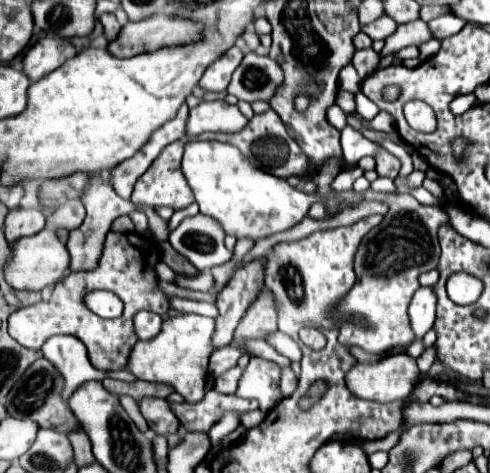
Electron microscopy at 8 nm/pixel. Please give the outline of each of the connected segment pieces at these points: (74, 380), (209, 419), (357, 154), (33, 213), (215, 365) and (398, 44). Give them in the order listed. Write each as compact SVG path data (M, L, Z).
M51 336L41 348L43 356L59 370L59 374L65 380L65 388L61 392L61 398L67 402L73 392L87 380L105 380L114 378L126 382L134 382L135 376L131 376L127 370L119 372L105 372L91 366L87 360L87 348L83 348L81 340L75 340L73 336Z
M207 390L201 402L195 402L195 404L171 402L169 406L187 432L209 432L215 420L219 420L219 414L231 408L239 412L249 412L259 408L255 400L239 400L237 396L223 396L215 390Z
M347 126L341 132L341 146L343 146L343 160L349 168L357 166L357 162L363 156L373 156L381 146L377 142L371 142L367 138L363 138L357 130L353 130L351 126Z
M15 208L5 218L5 238L15 242L23 236L33 236L45 228L45 216L37 208Z
M229 344L227 348L215 350L215 352L211 354L211 358L209 358L209 372L211 372L213 376L223 374L225 370L229 370L229 368L233 368L233 366L237 364L239 356L241 356L241 350L239 350L237 346L233 346L233 344Z
M415 20L411 24L403 24L395 30L395 34L391 34L387 40L385 40L385 48L381 50L381 58L389 56L389 54L395 54L399 52L401 48L405 46L411 46L411 44L421 44L421 42L427 42L433 38L433 32L431 28L427 26L427 22L423 20Z

